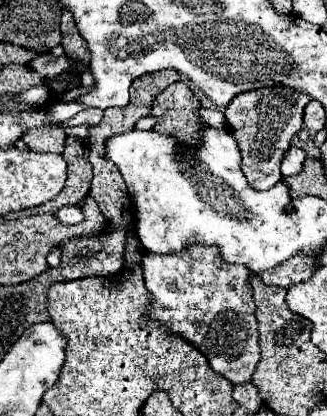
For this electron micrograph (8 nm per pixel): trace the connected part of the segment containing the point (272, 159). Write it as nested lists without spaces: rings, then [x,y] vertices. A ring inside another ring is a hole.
[[[267,87],[251,93],[237,95],[225,109],[227,129],[235,137],[243,155],[243,175],[257,191],[271,189],[281,181],[279,165],[291,147],[291,139],[303,127],[303,109],[311,99],[297,91],[287,91],[283,87]]]

